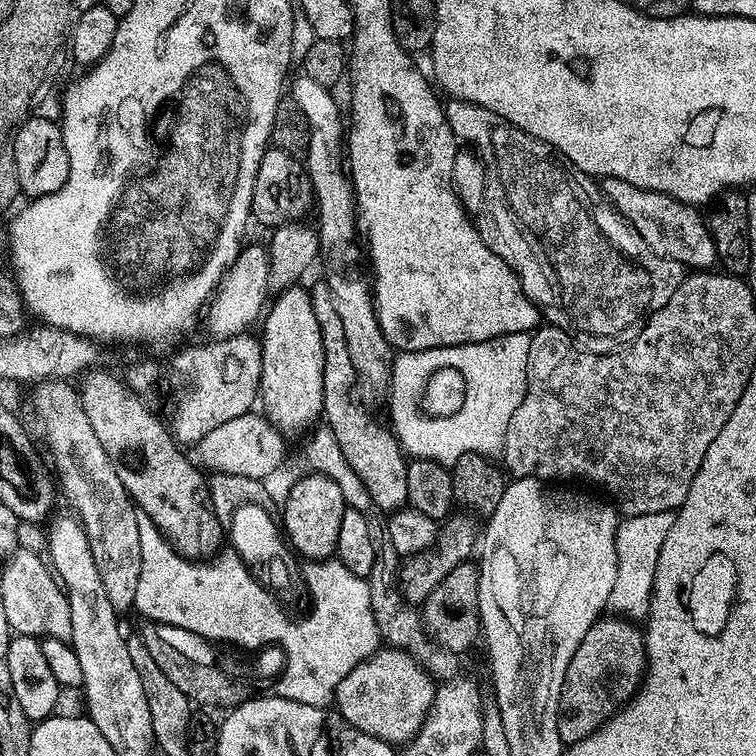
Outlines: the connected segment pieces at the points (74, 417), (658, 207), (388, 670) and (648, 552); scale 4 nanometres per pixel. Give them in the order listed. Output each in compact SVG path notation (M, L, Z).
M41 380L33 388L34 408L56 466L53 464L59 491L72 506L84 530L98 568L98 578L102 578L102 586L106 586L110 606L114 606L117 613L124 614L136 603L141 570L138 510L82 409L77 387L66 380Z
M603 177L604 196L609 205L615 208L634 230L648 243L652 252L679 264L691 266L694 270L708 270L717 263L716 247L712 241L709 225L699 216L697 209L690 204L667 196L661 192L651 192L639 188L622 178Z
M384 646L372 656L366 657L361 664L354 666L354 670L346 674L346 678L342 678L342 682L336 688L334 708L346 718L346 722L350 722L358 730L379 740L387 740L393 746L400 746L411 740L424 724L436 689L437 685L432 677L424 671L415 658L397 648Z
M659 512L658 514L638 514L624 516L616 525L616 557L618 574L614 578L614 590L610 590L608 608L617 617L640 622L647 617L648 602L652 596L654 570L658 566L658 554L662 554L662 542L674 526L676 512Z

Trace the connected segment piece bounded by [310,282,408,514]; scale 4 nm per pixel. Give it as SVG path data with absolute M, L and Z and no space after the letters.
M320 282L314 286L311 285L310 291L314 306L314 318L318 318L318 330L322 334L322 350L324 351L324 365L322 366L323 423L334 434L338 447L342 449L346 462L350 462L354 474L358 474L358 478L362 478L362 486L366 486L370 498L374 498L374 506L378 506L386 514L401 511L408 503L406 453L401 448L399 439L387 427L384 429L378 421L368 417L367 410L360 405L360 400L356 397L358 374L354 370L354 362L350 362L346 330L342 327L342 317L339 316L338 310L334 306L330 286L326 282Z

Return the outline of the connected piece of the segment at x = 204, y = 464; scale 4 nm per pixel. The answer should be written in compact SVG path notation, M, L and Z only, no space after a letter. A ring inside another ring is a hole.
M249 414L230 418L230 422L222 422L222 426L214 426L214 430L210 430L196 444L191 445L190 456L201 469L212 474L246 475L264 480L274 475L284 460L282 439L284 438L280 430L267 418L260 414Z

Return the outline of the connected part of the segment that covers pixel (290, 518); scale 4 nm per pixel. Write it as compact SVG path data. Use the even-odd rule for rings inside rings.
M320 472L307 474L288 492L284 500L284 520L282 516L282 532L287 543L297 553L305 556L308 562L323 562L335 557L338 546L338 530L342 527L342 514L345 502L342 490L338 490L335 482L330 482Z

